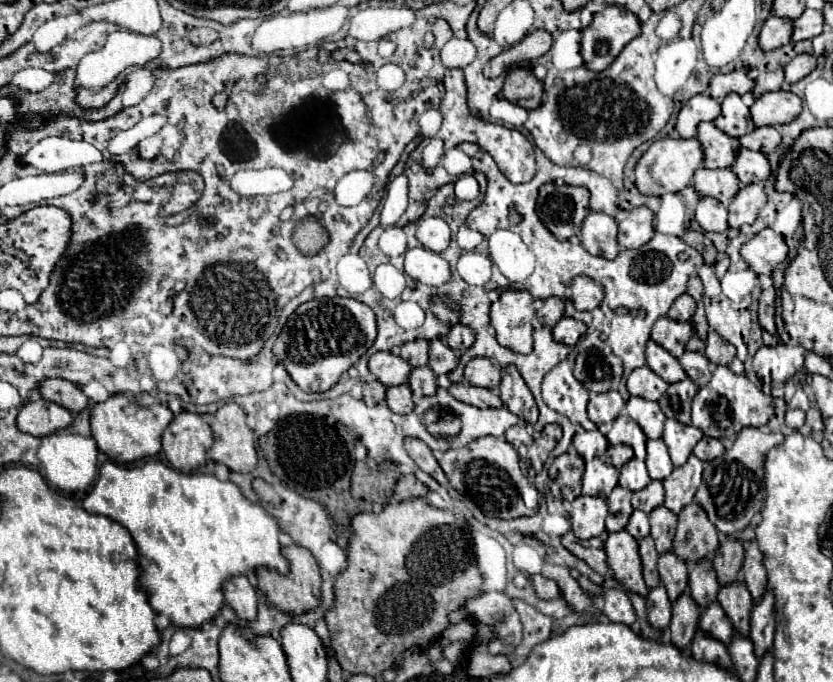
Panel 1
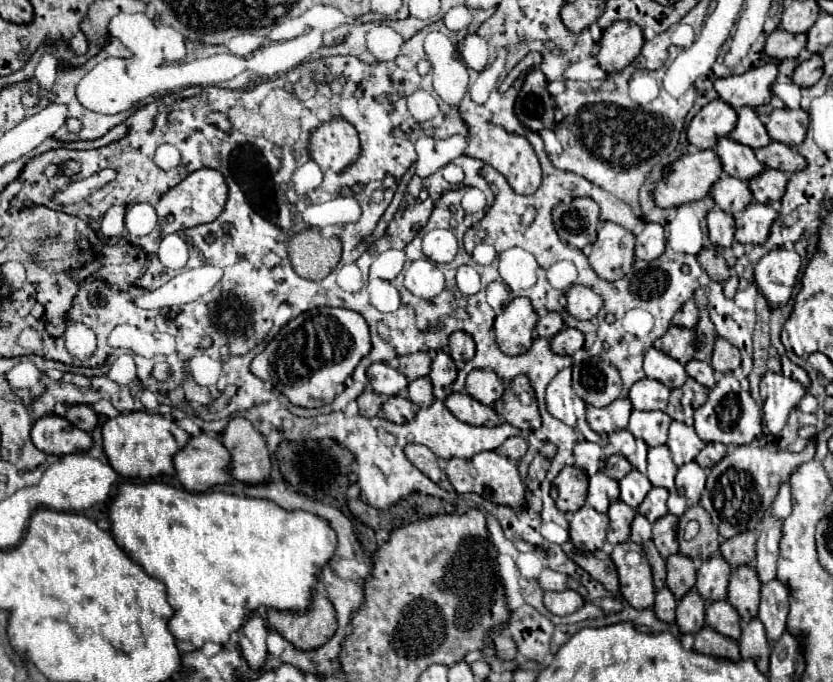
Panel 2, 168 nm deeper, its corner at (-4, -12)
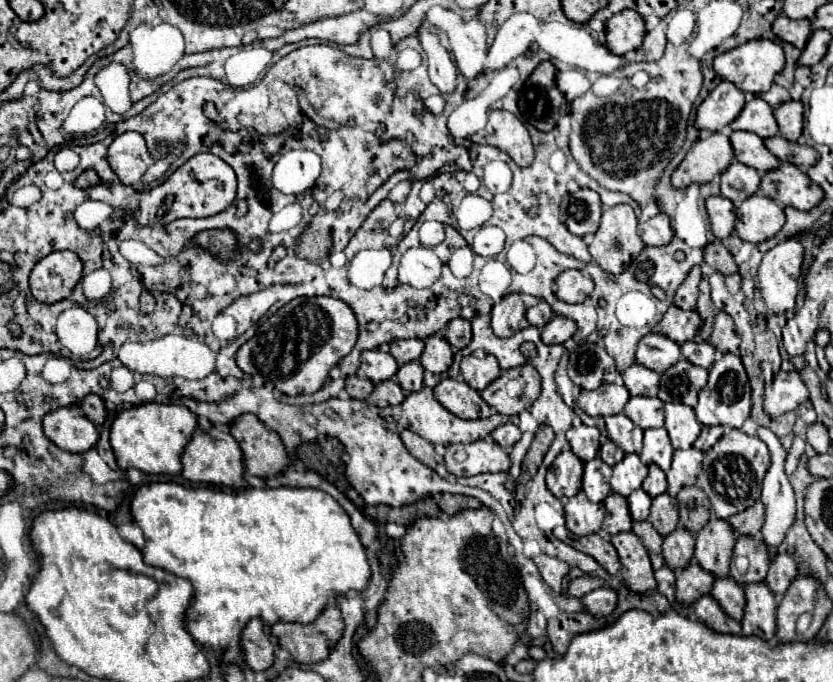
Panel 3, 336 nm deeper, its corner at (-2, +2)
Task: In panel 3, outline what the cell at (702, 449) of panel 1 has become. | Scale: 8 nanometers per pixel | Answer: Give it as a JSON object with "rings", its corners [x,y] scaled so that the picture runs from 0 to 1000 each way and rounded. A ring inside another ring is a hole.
{"rings":[[[844,625],[839,642],[837,642],[837,648],[832,654],[846,663],[868,639],[868,633],[870,633],[870,628],[866,628],[866,625]]]}

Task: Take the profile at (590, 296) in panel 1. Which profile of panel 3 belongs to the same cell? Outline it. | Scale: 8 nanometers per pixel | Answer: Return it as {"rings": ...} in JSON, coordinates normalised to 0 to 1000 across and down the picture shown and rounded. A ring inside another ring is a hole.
{"rings":[[[676,396],[669,405],[666,416],[669,416],[666,434],[683,446],[700,443],[712,428],[712,411],[700,405],[695,396]]]}

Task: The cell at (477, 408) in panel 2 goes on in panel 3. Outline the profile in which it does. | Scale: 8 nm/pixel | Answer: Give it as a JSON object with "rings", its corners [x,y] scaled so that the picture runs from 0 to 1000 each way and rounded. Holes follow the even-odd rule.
{"rings":[[[534,554],[520,569],[520,581],[525,589],[537,598],[541,607],[556,613],[556,616],[573,616],[573,613],[587,613],[592,601],[580,589],[573,572],[568,572],[561,560]]]}

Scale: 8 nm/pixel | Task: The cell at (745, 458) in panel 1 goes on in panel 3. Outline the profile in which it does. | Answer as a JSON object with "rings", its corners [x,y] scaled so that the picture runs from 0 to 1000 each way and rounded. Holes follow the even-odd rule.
{"rings":[[[882,628],[870,633],[863,642],[863,648],[846,666],[844,674],[844,692],[851,701],[851,713],[842,713],[842,716],[851,727],[858,757],[873,762],[880,754],[887,754],[897,748],[902,739],[906,739],[906,733],[911,733],[916,695],[921,692],[923,680],[926,680],[923,660],[909,639],[899,639],[892,630],[882,630]]]}

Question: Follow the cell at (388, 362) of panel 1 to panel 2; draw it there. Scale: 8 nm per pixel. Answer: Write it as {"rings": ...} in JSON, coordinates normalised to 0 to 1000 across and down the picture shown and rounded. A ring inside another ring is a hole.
{"rings":[[[460,531],[445,534],[441,543],[441,554],[443,554],[445,569],[460,581],[474,581],[481,572],[486,572],[491,563],[486,548],[481,548],[479,543],[469,540],[467,534],[460,534]]]}

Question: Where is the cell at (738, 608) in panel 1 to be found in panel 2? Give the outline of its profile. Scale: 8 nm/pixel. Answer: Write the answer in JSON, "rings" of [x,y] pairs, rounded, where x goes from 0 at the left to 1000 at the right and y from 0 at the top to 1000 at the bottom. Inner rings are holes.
{"rings":[[[890,830],[878,839],[875,848],[875,874],[873,883],[885,894],[892,912],[899,912],[909,903],[914,853],[902,830]]]}

